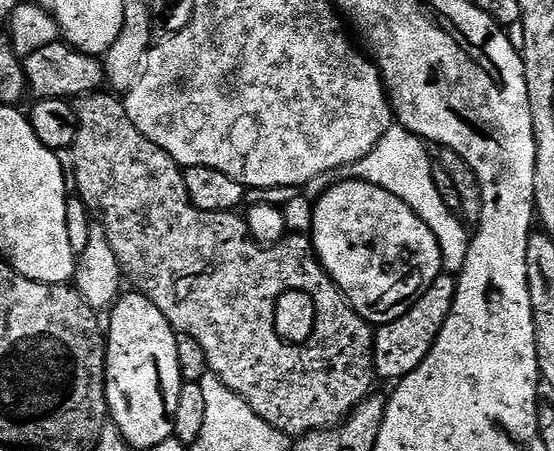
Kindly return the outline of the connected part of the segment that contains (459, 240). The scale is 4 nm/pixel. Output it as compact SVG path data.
M392 124L377 140L373 152L369 152L360 162L354 162L349 167L351 178L360 178L362 182L368 182L374 186L385 188L385 192L393 192L414 214L432 230L438 238L439 247L442 250L442 264L446 273L458 275L463 270L465 258L470 248L470 231L466 230L462 222L450 210L445 202L438 184L435 182L435 174L431 171L433 158L427 155L428 143L419 135L404 126Z

